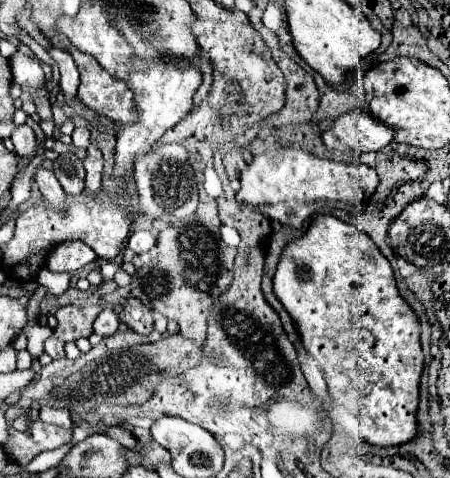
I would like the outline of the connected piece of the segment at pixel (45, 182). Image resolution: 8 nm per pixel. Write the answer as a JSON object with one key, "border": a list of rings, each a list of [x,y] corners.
{"border":[[[37,167],[33,179],[35,179],[39,191],[43,193],[43,199],[45,199],[51,207],[61,209],[61,207],[65,205],[65,201],[67,201],[67,199],[65,199],[65,193],[63,193],[59,181],[55,179],[53,171],[49,171],[49,169],[45,169],[45,167]]]}

